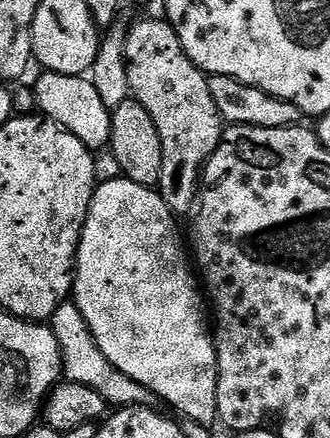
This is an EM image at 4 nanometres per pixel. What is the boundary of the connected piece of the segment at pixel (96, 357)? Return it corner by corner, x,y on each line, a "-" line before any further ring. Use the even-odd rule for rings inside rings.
67,301
62,304
51,317
50,326
57,337
57,345
61,348
65,380
91,387
92,391
97,391
104,397
109,406
116,409
134,405
152,407
157,404
158,400
154,394
108,362
107,356
100,351
99,345
94,341
94,337
75,303

